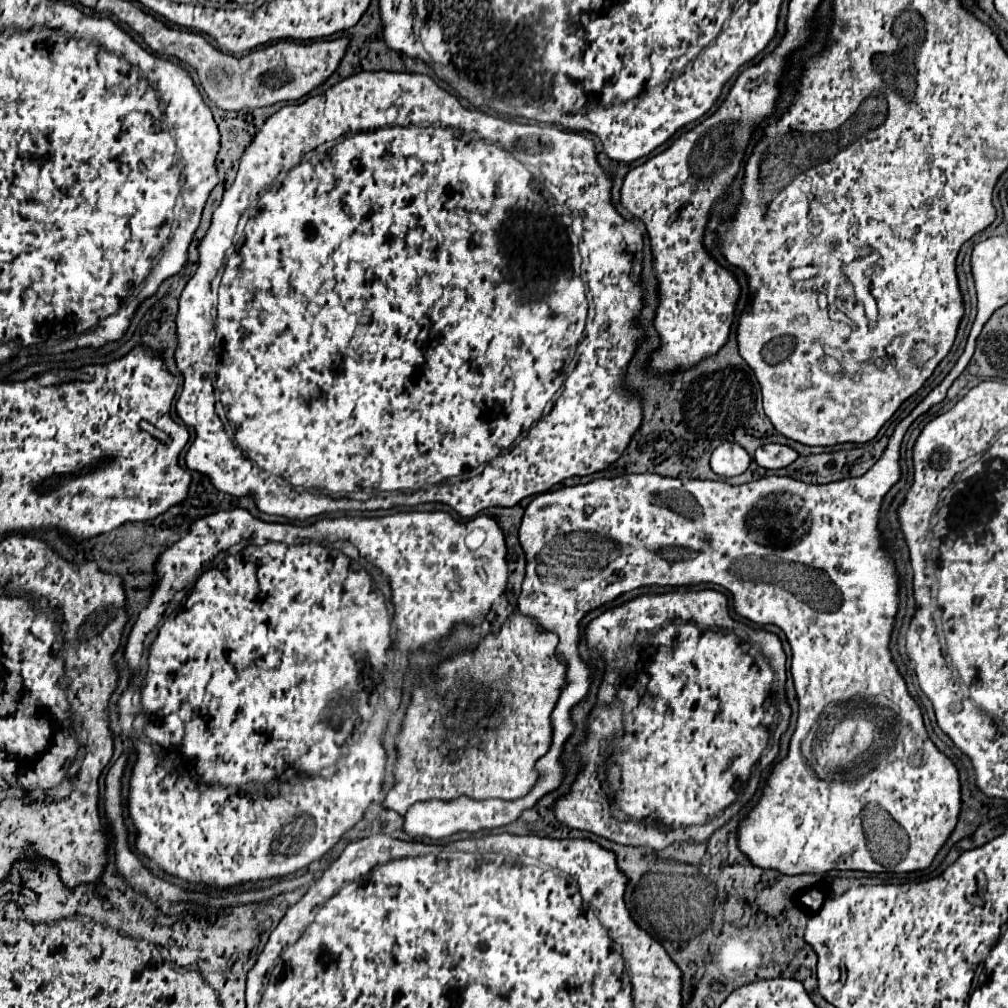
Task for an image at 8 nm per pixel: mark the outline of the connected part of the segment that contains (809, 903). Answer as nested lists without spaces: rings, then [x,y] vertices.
[[[821,890],[804,891],[798,895],[798,902],[807,911],[816,912],[820,908],[824,895],[825,892]]]

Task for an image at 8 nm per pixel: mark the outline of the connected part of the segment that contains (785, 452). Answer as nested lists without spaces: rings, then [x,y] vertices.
[[[778,443],[758,447],[754,453],[754,461],[764,469],[788,467],[796,457],[798,457],[798,453],[794,449],[790,449],[788,445],[778,445]]]

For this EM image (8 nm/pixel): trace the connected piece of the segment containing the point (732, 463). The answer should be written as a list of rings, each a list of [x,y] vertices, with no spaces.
[[[722,443],[712,451],[710,467],[714,473],[722,477],[734,477],[744,473],[750,461],[752,461],[750,455],[738,443]]]

